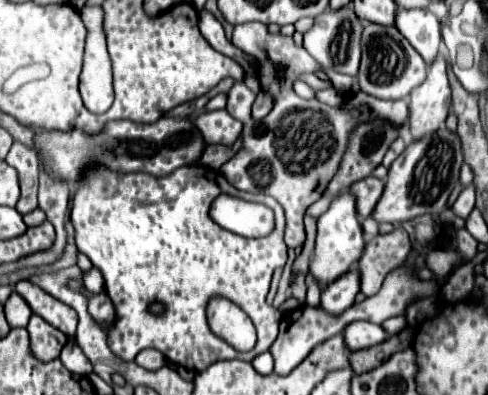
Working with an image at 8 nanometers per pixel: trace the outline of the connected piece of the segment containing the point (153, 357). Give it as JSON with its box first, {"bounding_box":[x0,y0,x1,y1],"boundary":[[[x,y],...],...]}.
{"bounding_box":[136,349,166,369],"boundary":[[[144,349],[144,351],[138,353],[136,363],[138,363],[140,367],[144,367],[144,369],[160,369],[162,365],[166,365],[166,359],[164,359],[164,355],[162,355],[160,351],[156,351],[156,349]]]}

